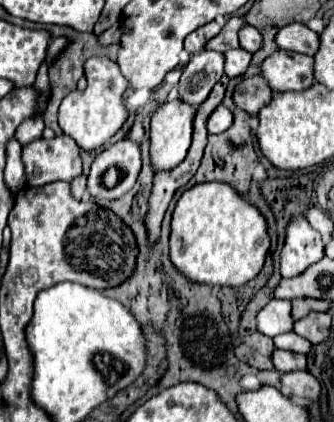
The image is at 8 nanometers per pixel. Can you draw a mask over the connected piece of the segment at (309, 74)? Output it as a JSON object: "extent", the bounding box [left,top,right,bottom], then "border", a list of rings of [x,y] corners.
{"extent":[262,51,314,93],"border":[[[278,51],[264,61],[262,77],[270,81],[274,93],[304,91],[314,83],[314,57]]]}

